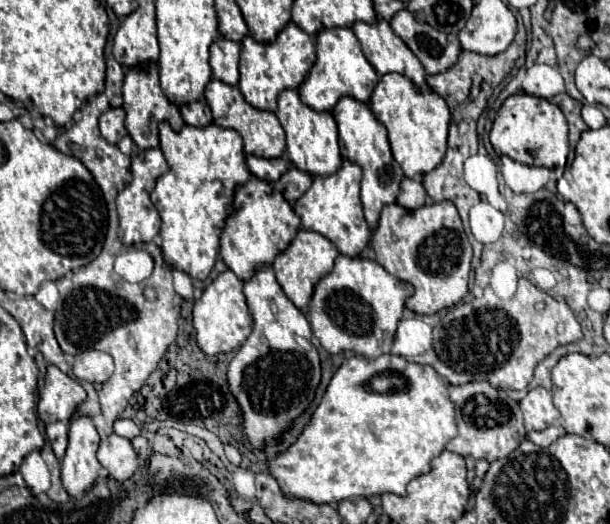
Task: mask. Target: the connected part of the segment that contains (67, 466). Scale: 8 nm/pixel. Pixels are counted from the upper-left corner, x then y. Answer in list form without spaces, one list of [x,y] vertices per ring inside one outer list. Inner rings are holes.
[[[89,417],[71,419],[69,445],[61,461],[61,481],[71,497],[81,497],[99,477],[101,463],[97,461],[99,433]]]

